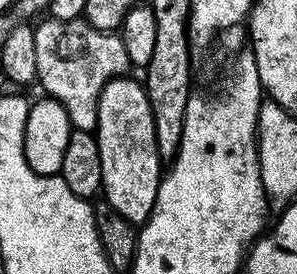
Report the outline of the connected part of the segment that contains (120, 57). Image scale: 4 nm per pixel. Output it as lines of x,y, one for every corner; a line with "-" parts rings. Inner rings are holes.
83,18
46,19
40,19
34,25
38,87
43,87
47,91
44,93
50,99
61,102
61,106
65,106
65,114
69,114
72,129
94,132
101,90
109,81
128,75
132,67
129,54
125,54
123,37
115,32
97,30

